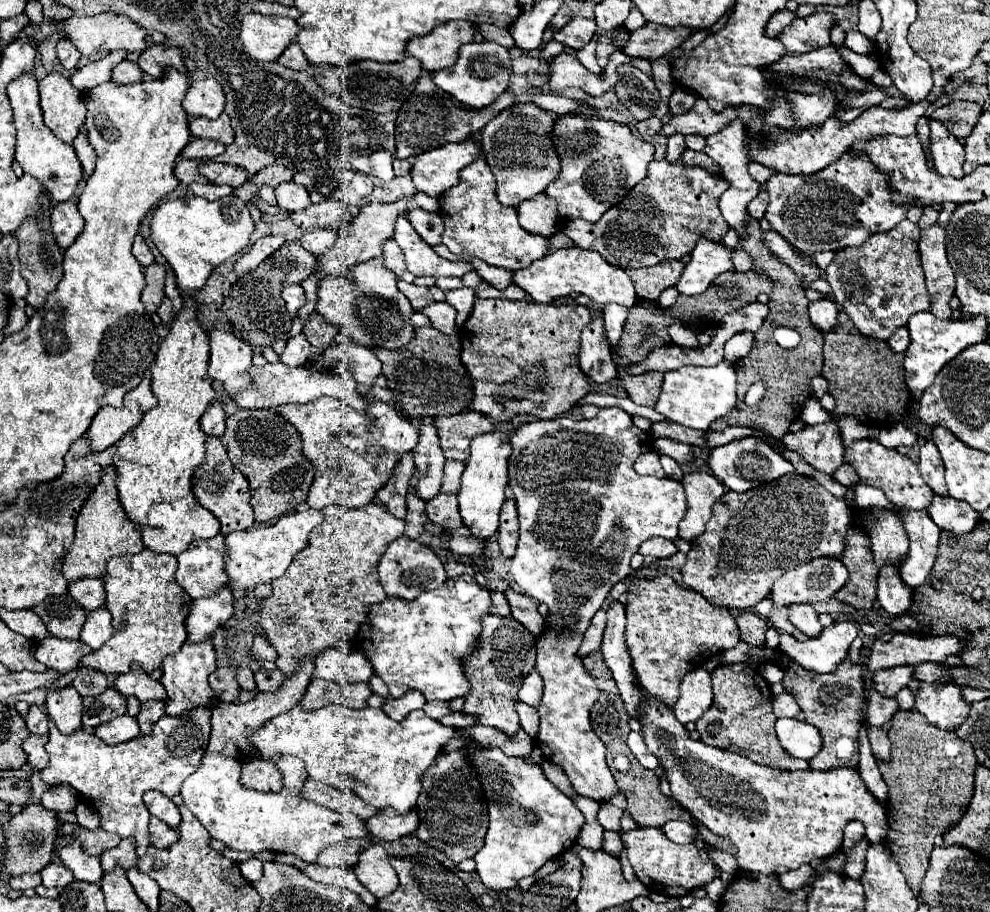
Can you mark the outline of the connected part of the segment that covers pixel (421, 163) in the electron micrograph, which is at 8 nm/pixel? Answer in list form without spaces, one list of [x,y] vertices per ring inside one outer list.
[[[467,138],[429,150],[415,158],[411,176],[417,191],[439,197],[457,184],[457,172],[479,156],[479,142]]]

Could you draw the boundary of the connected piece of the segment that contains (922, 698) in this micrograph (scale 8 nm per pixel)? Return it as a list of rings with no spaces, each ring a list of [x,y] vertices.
[[[939,682],[937,688],[929,684],[919,690],[915,696],[915,706],[925,718],[941,728],[941,730],[955,730],[969,714],[969,702],[961,698],[959,686],[953,682]]]

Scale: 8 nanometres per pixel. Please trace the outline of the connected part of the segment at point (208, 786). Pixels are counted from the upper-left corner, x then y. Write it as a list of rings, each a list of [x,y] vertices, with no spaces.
[[[211,754],[203,758],[201,766],[183,782],[180,794],[185,805],[207,828],[211,838],[221,840],[231,850],[247,850],[253,854],[261,850],[285,852],[315,864],[323,848],[349,838],[367,836],[365,822],[355,814],[329,810],[299,796],[301,786],[307,780],[305,766],[299,758],[283,755],[276,762],[276,767],[282,773],[283,790],[277,794],[265,794],[239,786],[241,762],[221,754]]]

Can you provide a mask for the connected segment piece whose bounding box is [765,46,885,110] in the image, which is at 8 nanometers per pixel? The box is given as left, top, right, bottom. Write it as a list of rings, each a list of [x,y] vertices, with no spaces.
[[[825,46],[819,50],[807,52],[807,54],[791,54],[791,58],[783,56],[773,68],[765,70],[765,78],[769,82],[777,82],[777,84],[783,84],[791,90],[805,92],[805,94],[831,90],[837,94],[841,110],[849,110],[849,108],[857,108],[857,106],[869,108],[869,106],[877,106],[885,100],[885,92],[881,92],[871,80],[863,80],[853,70],[849,70],[849,66],[843,62],[843,58],[835,50],[835,46]]]

